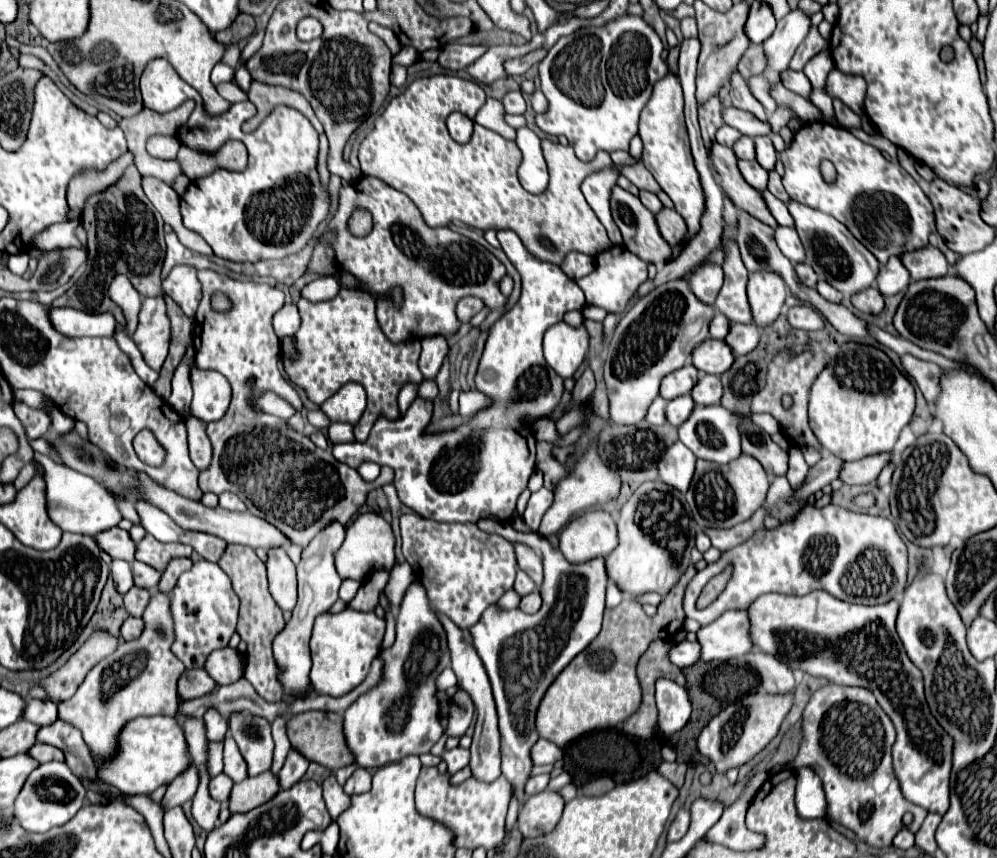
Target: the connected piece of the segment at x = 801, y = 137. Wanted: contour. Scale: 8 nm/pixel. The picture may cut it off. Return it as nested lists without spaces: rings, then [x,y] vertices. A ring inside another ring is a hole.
[[[827,122],[805,124],[795,132],[791,148],[781,152],[781,160],[785,164],[783,186],[787,194],[843,222],[881,264],[905,252],[907,242],[913,238],[911,222],[921,222],[921,240],[917,248],[929,244],[935,214],[925,192],[897,160],[887,160],[875,146],[861,142],[849,130],[835,128]],[[823,158],[831,160],[837,168],[835,184],[827,184],[819,172]]]

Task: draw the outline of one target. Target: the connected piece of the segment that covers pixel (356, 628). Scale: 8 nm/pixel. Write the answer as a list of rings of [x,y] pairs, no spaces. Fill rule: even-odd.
[[[343,610],[339,614],[321,614],[315,620],[311,636],[311,684],[317,694],[345,696],[357,688],[369,674],[373,658],[381,652],[381,642],[385,636],[385,618],[375,616],[375,612]]]

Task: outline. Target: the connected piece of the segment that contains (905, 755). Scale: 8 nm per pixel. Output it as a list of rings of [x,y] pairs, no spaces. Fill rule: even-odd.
[[[815,590],[803,598],[763,594],[747,608],[751,622],[749,636],[757,650],[775,656],[789,668],[823,676],[835,684],[873,690],[897,730],[893,768],[903,796],[927,812],[943,816],[949,810],[951,736],[939,728],[927,708],[923,676],[905,654],[895,630],[897,610],[897,600],[879,606],[859,606],[841,602],[823,590]]]

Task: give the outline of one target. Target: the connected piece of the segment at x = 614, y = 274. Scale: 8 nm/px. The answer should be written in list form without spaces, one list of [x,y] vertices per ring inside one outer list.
[[[611,246],[609,250],[601,252],[597,256],[597,266],[591,274],[581,278],[577,284],[585,292],[587,304],[595,304],[605,308],[607,312],[623,312],[629,298],[635,294],[635,290],[647,280],[647,264],[629,252],[625,246]]]

